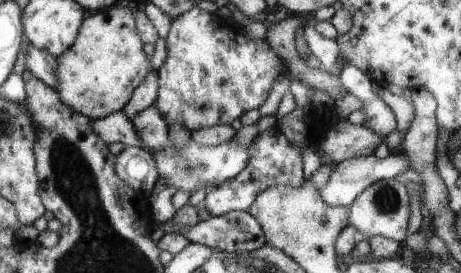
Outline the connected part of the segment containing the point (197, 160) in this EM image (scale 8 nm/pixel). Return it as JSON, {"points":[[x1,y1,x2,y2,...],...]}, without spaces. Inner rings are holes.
{"points":[[191,139,189,145,175,149,170,141,169,146,160,152,152,153,159,173,159,178,166,178,167,186,174,186,178,190,187,191,190,195,196,189,204,186,207,191,212,186,232,179,242,171,249,158,249,147,230,142,223,142,217,146,200,146]]}

